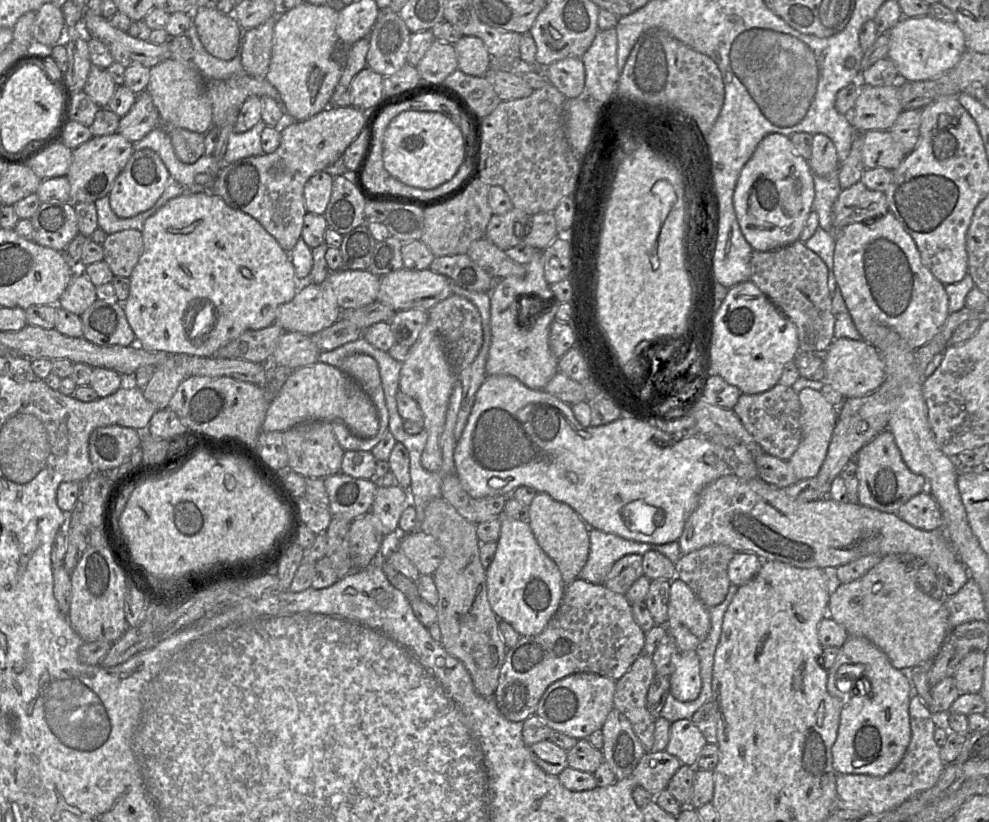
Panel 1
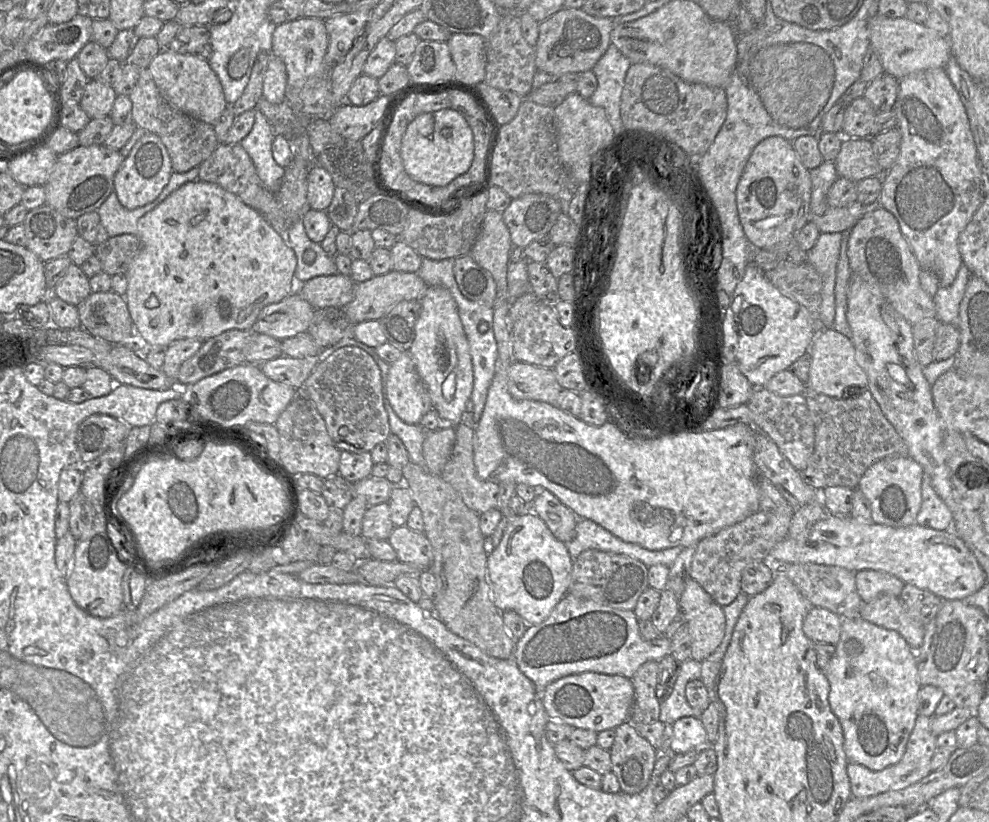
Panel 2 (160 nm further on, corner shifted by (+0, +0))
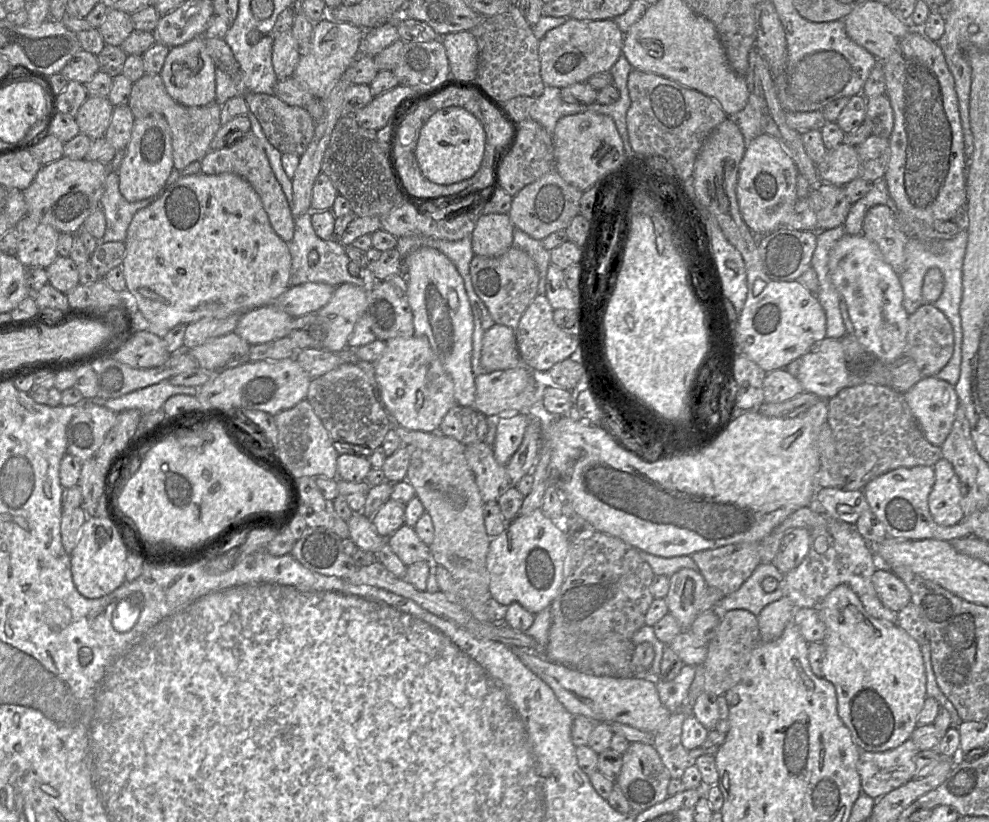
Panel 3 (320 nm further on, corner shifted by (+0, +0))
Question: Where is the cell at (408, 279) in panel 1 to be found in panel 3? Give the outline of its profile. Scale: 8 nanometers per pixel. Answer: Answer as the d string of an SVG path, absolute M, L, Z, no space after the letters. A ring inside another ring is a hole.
M351 283L335 288L330 301L316 314L325 329L323 349L339 352L348 347L348 339L357 321L367 312L368 289Z

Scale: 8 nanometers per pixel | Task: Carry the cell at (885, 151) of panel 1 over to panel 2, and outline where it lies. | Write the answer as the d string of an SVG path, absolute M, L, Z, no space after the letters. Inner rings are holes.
M843 138L834 160L838 177L859 182L871 176L882 176L870 138Z

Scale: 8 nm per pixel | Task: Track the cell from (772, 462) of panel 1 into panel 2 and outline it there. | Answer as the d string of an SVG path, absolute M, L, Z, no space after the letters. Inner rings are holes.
M869 388L851 391L851 397L835 399L832 408L823 414L823 419L816 428L814 452L805 470L799 471L805 483L824 489L829 486L844 486L850 489L859 487L859 482L866 470L877 461L887 457L909 457L909 448L894 426L883 414L879 404Z

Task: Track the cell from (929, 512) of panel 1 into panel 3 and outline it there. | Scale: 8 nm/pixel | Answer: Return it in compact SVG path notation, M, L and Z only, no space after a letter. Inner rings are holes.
M942 457L933 469L935 483L928 498L930 514L938 525L953 526L964 517L960 505L962 494L959 477L953 465Z

